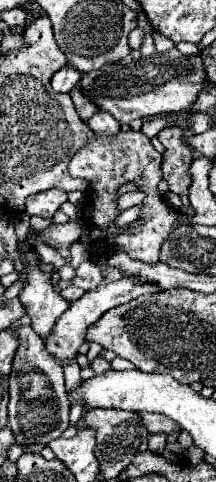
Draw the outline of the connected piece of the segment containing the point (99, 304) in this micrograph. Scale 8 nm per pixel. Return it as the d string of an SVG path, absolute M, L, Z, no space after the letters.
M123 279L123 281L115 281L115 283L111 283L111 285L101 285L101 287L93 289L93 291L87 291L81 299L73 301L73 303L69 305L69 309L57 319L55 327L51 329L51 333L43 339L43 341L45 341L45 349L49 351L49 355L53 355L55 359L59 359L61 365L73 361L73 359L77 357L77 353L79 353L79 347L85 343L85 333L87 333L87 329L89 329L95 321L99 321L105 311L109 311L111 307L117 307L117 305L129 303L131 299L135 299L135 297L139 297L139 295L157 293L159 289L161 289L159 285L141 285L141 287L139 287L139 285L133 285L131 281Z

